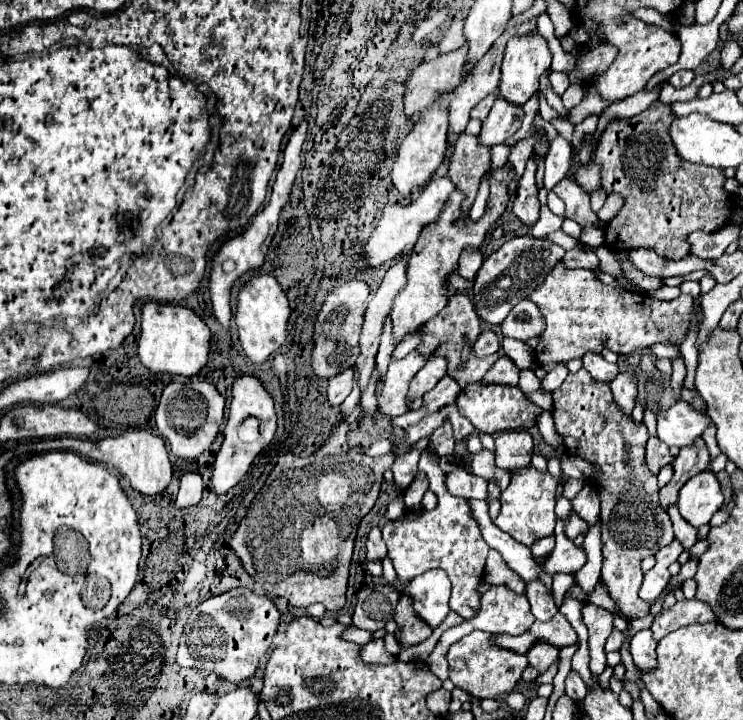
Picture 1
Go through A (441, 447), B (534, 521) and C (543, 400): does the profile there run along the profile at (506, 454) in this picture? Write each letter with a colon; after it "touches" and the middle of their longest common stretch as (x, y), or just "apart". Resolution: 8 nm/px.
A: apart
B: touches (520, 467)
C: apart

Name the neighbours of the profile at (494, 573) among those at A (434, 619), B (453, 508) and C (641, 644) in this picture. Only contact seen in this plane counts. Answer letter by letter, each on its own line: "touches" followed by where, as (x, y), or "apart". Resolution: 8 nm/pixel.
A: apart
B: touches (484, 564)
C: apart

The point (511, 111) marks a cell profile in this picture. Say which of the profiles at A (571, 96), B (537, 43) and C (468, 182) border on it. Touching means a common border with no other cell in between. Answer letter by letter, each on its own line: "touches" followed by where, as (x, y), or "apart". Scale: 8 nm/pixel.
A: apart
B: touches (509, 101)
C: touches (484, 143)

